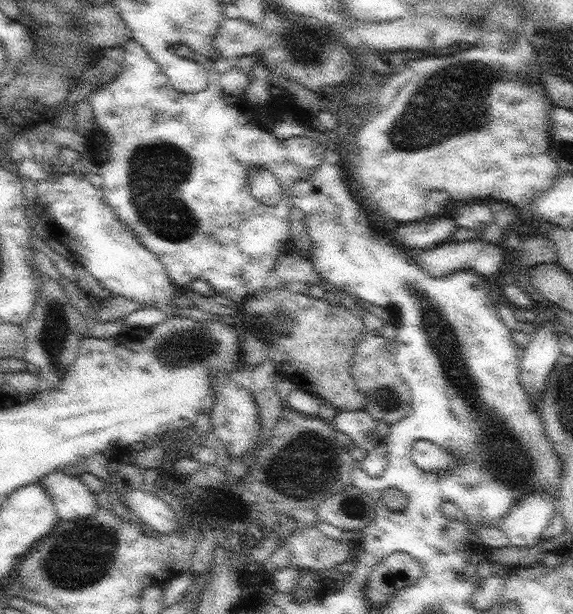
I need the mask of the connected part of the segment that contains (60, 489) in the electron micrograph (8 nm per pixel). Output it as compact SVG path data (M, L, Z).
M54 471L39 480L46 488L59 518L84 519L94 515L99 506L94 492L76 475Z

